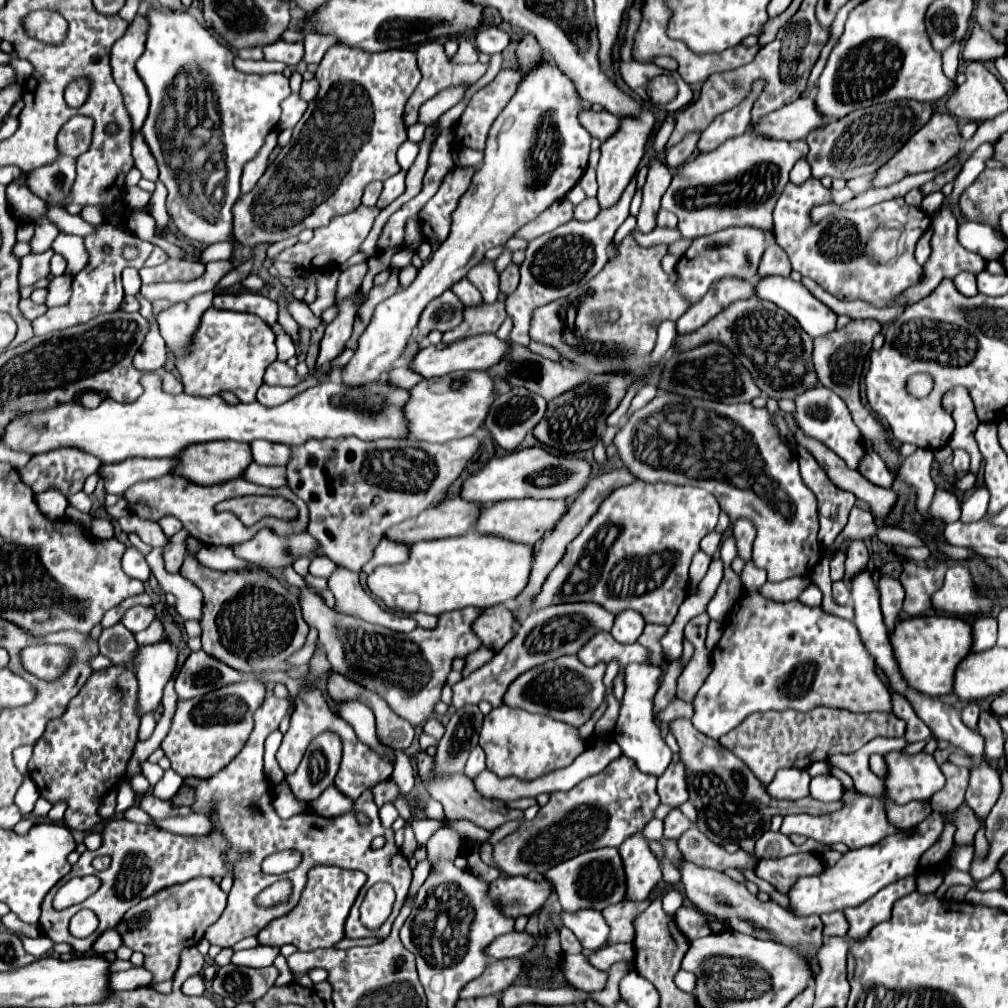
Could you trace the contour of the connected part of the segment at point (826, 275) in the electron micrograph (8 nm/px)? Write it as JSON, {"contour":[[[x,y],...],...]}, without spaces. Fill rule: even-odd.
{"contour":[[[812,177],[800,187],[788,183],[784,193],[780,195],[774,209],[774,239],[786,251],[794,271],[798,271],[802,277],[814,279],[838,299],[862,299],[876,307],[888,305],[904,289],[918,283],[922,267],[914,259],[914,249],[918,239],[930,225],[930,219],[922,209],[916,209],[902,197],[898,197],[856,211],[838,209],[834,215],[822,219],[820,223],[814,223],[810,219],[810,211],[815,205],[832,202],[830,190]],[[882,223],[906,229],[906,251],[898,257],[898,265],[872,265],[870,259],[862,257],[864,243],[868,241],[870,233]]]}

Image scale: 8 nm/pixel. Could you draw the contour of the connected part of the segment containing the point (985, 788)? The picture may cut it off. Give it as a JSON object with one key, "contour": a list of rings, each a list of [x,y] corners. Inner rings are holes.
{"contour":[[[980,761],[970,769],[966,805],[976,813],[980,821],[988,817],[988,811],[994,807],[996,799],[1000,797],[1000,791],[1002,791],[1000,771],[992,769],[986,761]]]}

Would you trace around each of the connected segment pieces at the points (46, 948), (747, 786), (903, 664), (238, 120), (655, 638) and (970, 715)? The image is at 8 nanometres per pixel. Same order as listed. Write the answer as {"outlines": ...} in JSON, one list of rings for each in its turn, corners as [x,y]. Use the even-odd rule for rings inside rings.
{"outlines":[[[[15,933],[20,939],[27,953],[34,955],[34,957],[44,957],[46,953],[53,949],[54,943],[46,935],[40,935],[40,937],[30,938],[20,933]]],[[[674,719],[670,723],[670,733],[676,737],[680,745],[680,759],[688,767],[688,793],[690,801],[694,801],[698,809],[696,825],[708,839],[716,843],[738,843],[748,855],[754,855],[754,845],[770,829],[772,815],[784,817],[796,815],[796,811],[804,811],[808,815],[826,815],[842,807],[842,803],[820,803],[812,797],[798,801],[772,799],[744,761],[732,755],[732,751],[726,747],[720,747],[716,739],[700,735],[700,731],[692,727],[690,719]]],[[[912,617],[898,621],[894,633],[890,635],[890,641],[908,685],[924,695],[942,697],[952,693],[952,675],[956,673],[960,659],[972,651],[972,627],[958,617]]],[[[150,9],[146,19],[146,51],[136,63],[136,73],[150,95],[150,111],[144,121],[142,135],[158,161],[160,181],[168,189],[166,207],[174,225],[186,237],[212,245],[228,239],[232,231],[232,205],[240,195],[242,169],[258,155],[268,133],[278,123],[280,101],[290,95],[290,83],[282,73],[246,75],[238,71],[232,63],[232,51],[216,41],[210,31],[186,11]]],[[[646,625],[644,633],[642,633],[640,639],[638,639],[640,645],[644,645],[646,649],[650,649],[650,651],[654,653],[652,657],[656,657],[656,659],[650,659],[650,663],[654,663],[654,665],[658,665],[658,667],[662,667],[662,669],[666,669],[666,667],[660,663],[660,653],[662,653],[660,639],[662,639],[662,635],[664,635],[666,631],[668,631],[668,627],[662,627],[662,625]]],[[[970,703],[962,709],[962,721],[970,727],[970,729],[976,729],[978,725],[978,717],[980,717],[980,707],[976,703]]]]}

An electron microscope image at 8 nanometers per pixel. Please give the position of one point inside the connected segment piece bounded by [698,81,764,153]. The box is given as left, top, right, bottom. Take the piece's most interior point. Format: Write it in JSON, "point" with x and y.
{"point":[732,123]}

